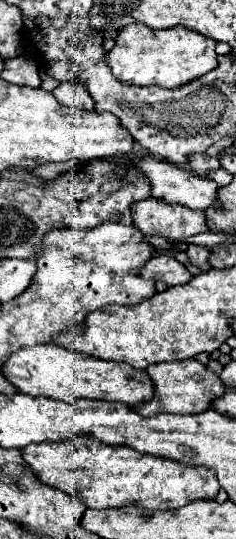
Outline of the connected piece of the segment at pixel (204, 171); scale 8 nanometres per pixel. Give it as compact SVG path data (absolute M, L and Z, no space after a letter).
M194 155L190 159L190 169L196 173L196 175L208 175L210 171L216 171L220 169L220 163L218 163L218 157L208 157L208 155Z

